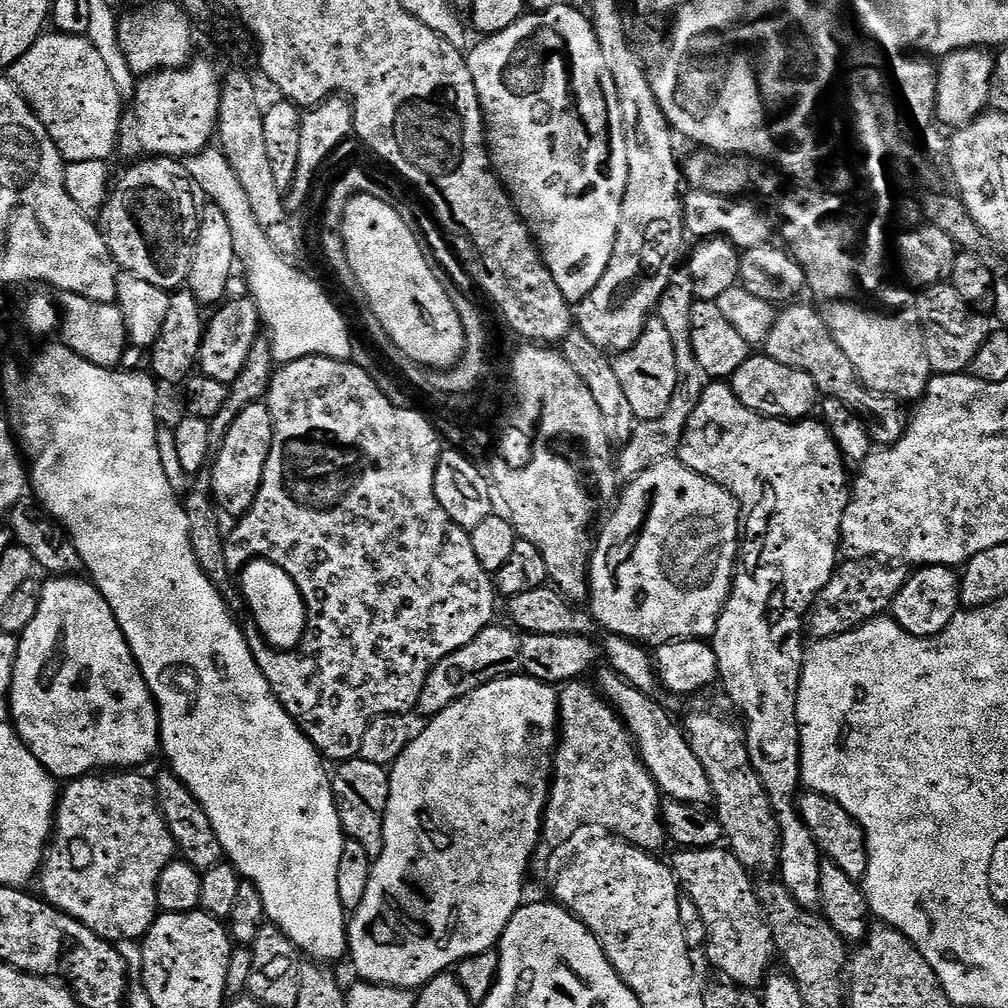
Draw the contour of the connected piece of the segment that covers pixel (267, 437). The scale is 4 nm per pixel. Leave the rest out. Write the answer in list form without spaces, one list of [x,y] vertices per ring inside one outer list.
[[[267,403],[246,406],[246,410],[242,410],[242,414],[234,418],[226,438],[220,443],[219,452],[215,453],[211,461],[212,498],[221,512],[230,514],[233,518],[244,516],[250,510],[262,486],[266,458],[270,458],[272,449],[272,422]]]

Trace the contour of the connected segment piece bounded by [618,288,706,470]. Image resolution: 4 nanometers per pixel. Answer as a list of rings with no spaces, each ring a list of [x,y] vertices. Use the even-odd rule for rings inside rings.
[[[684,288],[684,296],[676,296],[676,304],[672,304],[672,312],[660,319],[666,330],[669,331],[670,340],[674,343],[676,386],[674,395],[666,410],[656,419],[639,421],[628,443],[623,445],[623,452],[618,456],[619,463],[633,464],[633,469],[643,470],[658,461],[669,459],[679,449],[681,439],[684,437],[685,428],[689,424],[690,414],[701,401],[701,396],[706,387],[704,371],[698,366],[693,350],[693,306],[695,296],[688,296],[688,288]],[[688,300],[688,304],[684,304]]]

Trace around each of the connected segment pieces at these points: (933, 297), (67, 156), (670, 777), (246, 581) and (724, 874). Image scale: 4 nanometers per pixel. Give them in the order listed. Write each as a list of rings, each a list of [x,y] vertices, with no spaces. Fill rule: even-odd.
[[[950,282],[927,285],[917,295],[916,306],[920,310],[920,327],[924,330],[924,345],[933,373],[963,373],[978,354],[982,342],[986,342],[989,317],[974,311]]]
[[[57,31],[48,35],[41,35],[7,69],[7,79],[18,86],[24,101],[32,107],[32,113],[42,122],[65,161],[111,161],[112,151],[117,151],[120,139],[122,99],[110,71],[87,36],[67,36]]]
[[[604,670],[600,676],[599,691],[605,700],[620,713],[628,731],[631,732],[636,751],[648,768],[661,793],[668,800],[677,800],[687,804],[707,805],[712,797],[712,783],[698,762],[698,754],[690,746],[687,735],[679,723],[668,717],[668,712],[649,693],[630,686],[616,672]]]
[[[252,560],[239,573],[238,583],[244,594],[247,611],[252,611],[251,621],[264,635],[265,640],[273,648],[281,650],[298,647],[300,639],[304,637],[304,627],[308,625],[308,611],[294,578],[290,578],[290,574],[282,570],[282,566],[274,566],[274,562]]]
[[[724,846],[686,848],[677,853],[670,860],[670,867],[676,873],[683,895],[694,898],[694,906],[698,906],[698,914],[702,914],[702,922],[706,922],[706,953],[713,966],[725,972],[731,983],[742,988],[759,989],[769,975],[768,967],[777,951],[749,869]]]

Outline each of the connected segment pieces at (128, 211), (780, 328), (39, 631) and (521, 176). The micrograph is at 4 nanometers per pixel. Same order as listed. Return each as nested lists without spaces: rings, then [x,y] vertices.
[[[149,157],[136,163],[140,164],[130,167],[123,174],[106,201],[108,226],[104,228],[105,240],[123,271],[132,272],[151,285],[170,292],[187,283],[200,227],[201,209],[210,202],[209,196],[202,184],[189,175],[187,167],[173,157]]]
[[[789,303],[777,315],[774,326],[762,345],[763,351],[770,358],[774,358],[774,362],[782,362],[782,366],[790,366],[794,370],[810,374],[821,397],[842,402],[850,411],[856,413],[868,428],[873,445],[891,446],[898,443],[908,429],[909,409],[904,409],[907,407],[892,396],[880,396],[867,388],[858,378],[854,362],[850,362],[842,346],[834,342],[819,308],[811,303],[800,303]]]
[[[73,574],[48,578],[48,581],[43,581],[38,602],[38,614],[34,614],[34,622],[30,622],[30,626],[26,626],[26,630],[19,633],[18,636],[20,645],[18,646],[18,658],[14,666],[14,678],[10,693],[10,715],[12,723],[16,726],[16,733],[20,735],[23,744],[32,751],[34,758],[38,758],[38,762],[42,762],[46,771],[60,782],[74,780],[78,776],[86,776],[97,770],[132,770],[140,766],[136,764],[146,763],[155,752],[157,755],[161,751],[160,709],[156,707],[152,691],[149,690],[144,675],[136,665],[130,646],[124,641],[124,635],[119,622],[116,621],[114,610],[110,610],[106,598],[91,579],[79,580],[80,578],[79,575]]]
[[[558,2],[554,7],[544,12],[525,14],[521,20],[514,22],[497,36],[489,36],[479,41],[481,44],[471,53],[467,53],[468,69],[474,78],[476,93],[480,99],[480,110],[484,114],[486,129],[486,143],[488,155],[492,157],[492,167],[495,168],[500,183],[508,189],[508,195],[516,206],[516,211],[528,225],[537,245],[540,255],[544,257],[544,265],[548,273],[554,278],[558,290],[562,290],[564,299],[569,302],[585,300],[598,286],[602,274],[606,274],[606,266],[610,266],[610,258],[614,254],[614,242],[618,234],[618,222],[622,218],[622,202],[626,194],[628,182],[628,163],[626,162],[626,134],[624,133],[624,119],[622,106],[618,102],[618,94],[614,86],[614,78],[606,66],[606,58],[602,58],[602,46],[598,46],[596,31],[592,28],[592,21],[576,8],[564,2]]]

